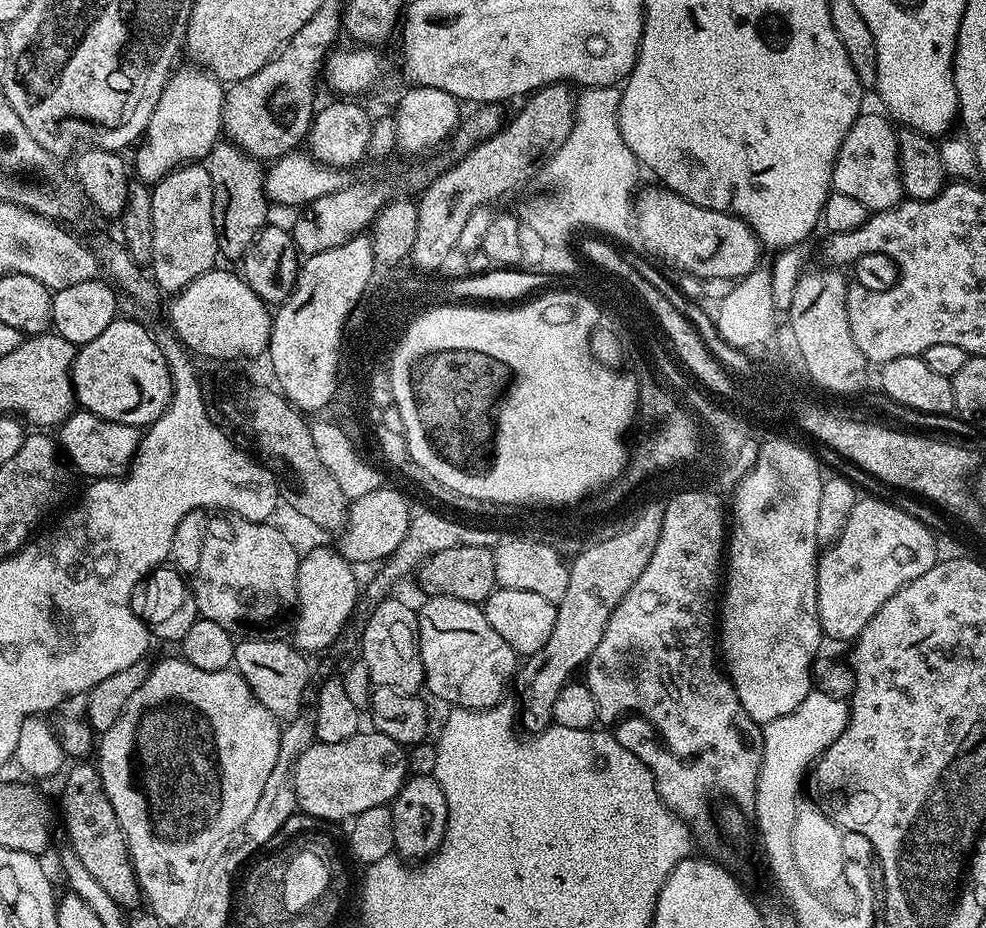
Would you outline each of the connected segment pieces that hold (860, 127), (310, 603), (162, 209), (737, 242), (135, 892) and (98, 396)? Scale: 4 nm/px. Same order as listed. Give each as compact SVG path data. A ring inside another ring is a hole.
M865 111L844 135L842 146L832 167L832 187L849 198L858 198L872 212L892 208L905 199L900 177L897 129L887 115Z
M335 547L312 548L300 557L298 570L298 611L295 613L294 643L301 652L313 654L328 648L348 624L362 588L356 585L357 569ZM300 612L300 613L299 613Z
M203 163L182 164L151 185L154 242L150 276L161 293L179 294L194 278L217 267L220 247L214 230L212 179Z
M663 186L655 187L644 193L641 191L634 200L634 224L638 236L640 232L645 246L654 255L681 268L681 273L697 276L701 282L716 278L736 282L757 271L762 245L746 221L726 212L698 206Z
M88 762L73 763L76 765L63 773L65 776L64 789L60 792L60 812L64 815L64 832L68 835L67 847L78 858L78 862L86 866L86 871L103 886L106 894L114 898L114 902L118 902L124 910L135 909L142 897L128 853L128 843L114 814L114 806L110 806L99 767L95 763L84 763Z
M117 318L94 338L94 342L79 345L72 363L72 390L76 393L77 405L83 411L110 422L122 422L138 429L153 424L168 408L172 401L172 369L168 368L166 358L156 343L153 333L136 320Z

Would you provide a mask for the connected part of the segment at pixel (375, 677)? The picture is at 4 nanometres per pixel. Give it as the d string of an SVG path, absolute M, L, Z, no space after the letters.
M385 598L375 605L376 609L368 616L368 621L364 624L364 633L360 636L360 652L362 662L370 670L370 678L373 685L381 688L397 688L403 692L413 694L419 693L425 687L424 667L420 657L420 635L418 634L418 615L415 607L403 604L400 600Z

